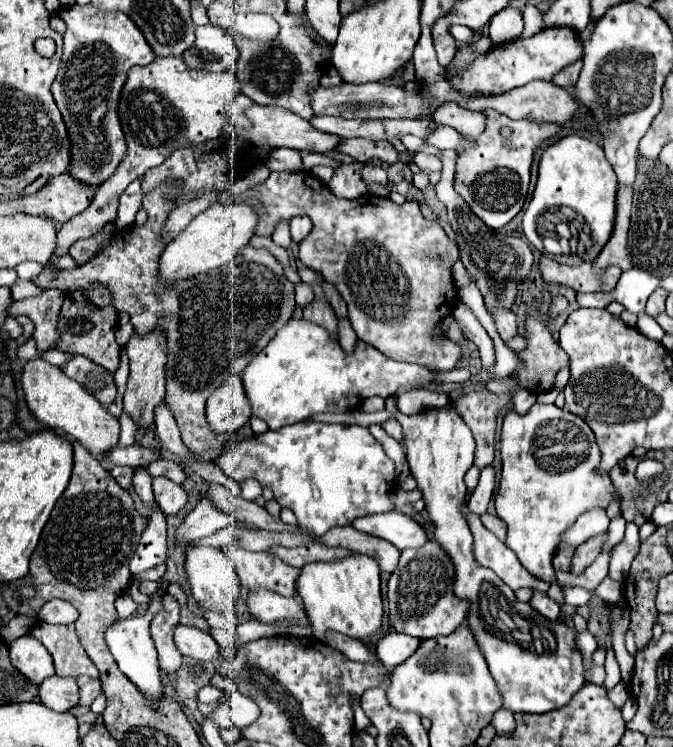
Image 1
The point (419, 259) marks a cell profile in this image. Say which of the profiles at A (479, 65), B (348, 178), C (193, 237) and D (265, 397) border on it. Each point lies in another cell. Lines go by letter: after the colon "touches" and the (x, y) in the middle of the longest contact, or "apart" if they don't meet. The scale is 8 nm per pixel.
A: apart
B: touches (342, 197)
C: touches (258, 219)
D: touches (396, 359)

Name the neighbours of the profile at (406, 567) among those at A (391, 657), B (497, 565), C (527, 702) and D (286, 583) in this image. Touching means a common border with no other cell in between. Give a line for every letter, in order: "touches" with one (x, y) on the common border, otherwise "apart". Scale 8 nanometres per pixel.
A: touches (409, 635)
B: apart
C: touches (454, 577)
D: apart

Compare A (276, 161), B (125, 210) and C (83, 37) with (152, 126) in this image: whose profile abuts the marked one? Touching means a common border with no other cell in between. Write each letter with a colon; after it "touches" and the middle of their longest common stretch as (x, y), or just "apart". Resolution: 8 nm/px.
A: apart
B: touches (120, 195)
C: touches (119, 118)

